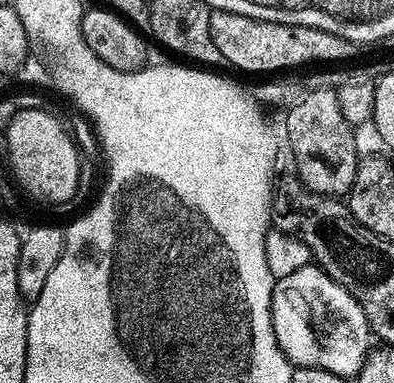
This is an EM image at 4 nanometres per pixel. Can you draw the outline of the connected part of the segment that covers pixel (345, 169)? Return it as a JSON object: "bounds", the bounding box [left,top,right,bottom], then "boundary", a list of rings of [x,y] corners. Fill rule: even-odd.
{"bounds":[284,90,357,199],"boundary":[[[331,90],[314,91],[303,103],[296,104],[284,114],[285,133],[289,136],[289,149],[293,152],[293,165],[295,175],[312,193],[327,195],[338,199],[344,198],[353,186],[353,180],[357,174],[357,141],[353,138],[354,126],[349,124],[339,107],[339,99],[336,92]]]}

